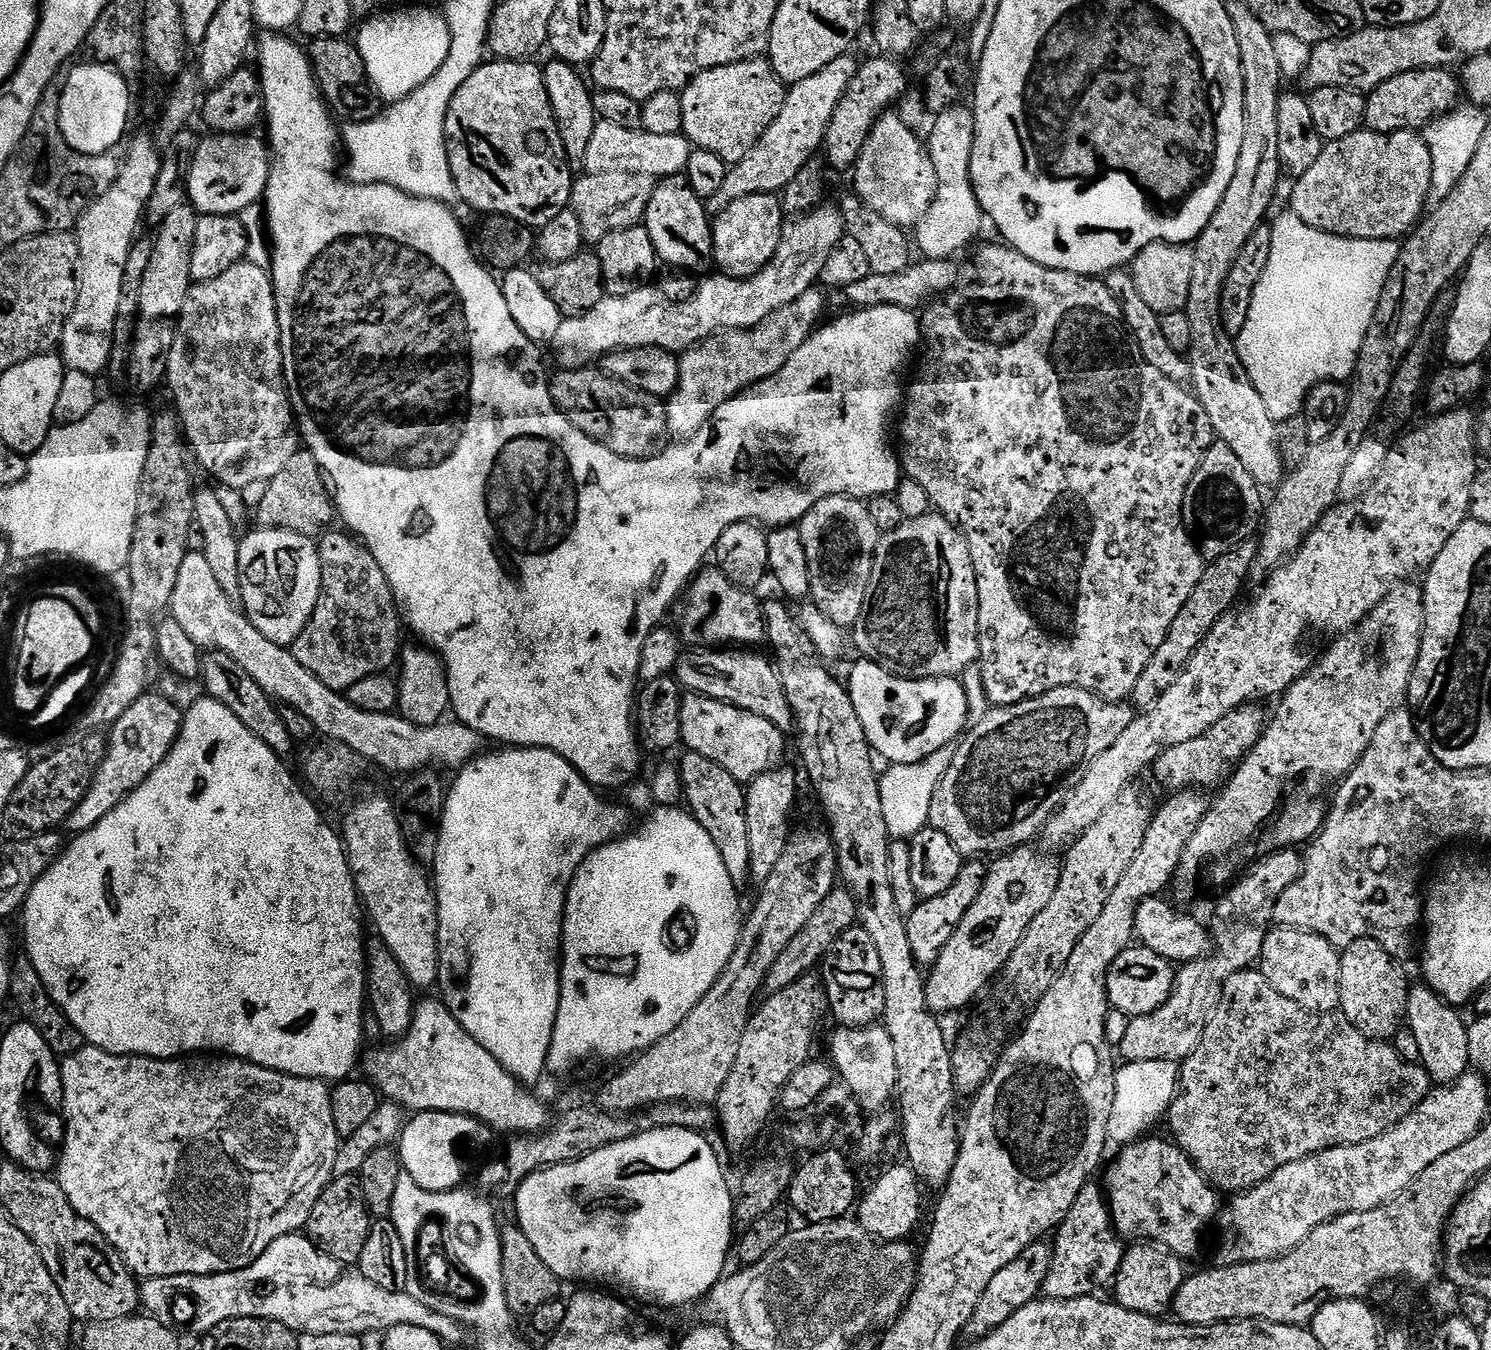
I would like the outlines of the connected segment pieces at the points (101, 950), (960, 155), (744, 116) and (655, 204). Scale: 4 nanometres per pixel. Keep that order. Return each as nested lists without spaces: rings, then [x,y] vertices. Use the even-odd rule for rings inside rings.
[[[203,698],[203,699],[204,699],[204,700],[196,700],[196,701],[194,701],[194,702],[193,702],[193,704],[192,704],[192,705],[190,705],[190,706],[189,706],[189,708],[186,708],[186,711],[185,711],[185,712],[184,712],[184,713],[183,713],[183,719],[182,719],[182,720],[181,720],[181,721],[180,721],[180,735],[179,735],[179,736],[178,736],[178,738],[177,738],[177,740],[176,740],[176,742],[175,742],[175,744],[174,744],[174,745],[173,745],[173,747],[172,747],[172,748],[171,748],[171,749],[170,749],[170,751],[169,751],[169,754],[168,754],[168,757],[166,757],[166,758],[165,758],[165,760],[164,760],[164,761],[163,761],[163,762],[162,762],[162,763],[161,763],[161,764],[160,764],[160,765],[158,765],[158,766],[157,766],[157,768],[156,768],[156,769],[154,769],[154,771],[153,771],[153,772],[152,772],[152,773],[150,773],[150,775],[149,775],[149,777],[148,777],[148,778],[146,778],[146,780],[145,780],[145,781],[144,781],[144,782],[142,782],[142,784],[141,784],[141,785],[138,785],[138,787],[137,787],[137,788],[136,788],[136,789],[135,789],[135,790],[133,790],[133,792],[131,792],[131,793],[130,793],[130,795],[129,795],[129,796],[128,796],[128,797],[127,797],[127,798],[125,798],[125,799],[124,799],[124,801],[123,801],[123,802],[122,802],[122,803],[120,803],[120,804],[119,804],[119,805],[118,805],[118,807],[117,807],[117,808],[115,808],[115,810],[114,810],[114,811],[112,811],[112,812],[111,812],[111,813],[110,813],[110,814],[106,814],[106,818],[102,818],[102,822],[98,822],[98,823],[97,823],[97,824],[95,824],[95,825],[94,825],[94,827],[93,827],[93,828],[91,828],[91,829],[90,829],[90,830],[86,830],[86,831],[85,831],[85,832],[82,832],[82,833],[79,833],[79,835],[77,835],[77,836],[76,836],[76,837],[75,837],[75,839],[73,839],[73,840],[76,840],[76,841],[74,841],[74,842],[73,842],[73,844],[72,844],[72,845],[70,845],[70,846],[69,846],[69,848],[68,848],[68,845],[67,845],[67,847],[65,847],[65,848],[64,848],[64,849],[63,849],[63,851],[61,851],[61,853],[60,853],[60,855],[59,855],[59,856],[57,856],[57,857],[56,857],[56,859],[55,859],[55,860],[53,860],[53,862],[52,862],[52,864],[51,864],[51,866],[49,866],[49,867],[48,867],[48,868],[47,868],[47,869],[46,869],[46,871],[45,871],[45,872],[44,872],[44,873],[43,873],[43,874],[42,874],[42,875],[40,875],[40,877],[38,877],[38,879],[37,879],[37,880],[36,880],[36,885],[34,885],[34,886],[33,886],[33,888],[32,888],[32,889],[31,889],[31,890],[30,890],[30,894],[29,894],[29,895],[28,895],[28,897],[27,897],[27,898],[26,898],[26,899],[24,899],[24,902],[23,902],[23,905],[22,905],[22,917],[23,917],[23,916],[24,916],[24,948],[25,948],[25,950],[26,950],[26,951],[28,951],[28,952],[25,952],[25,953],[26,953],[26,958],[27,958],[27,959],[28,959],[28,961],[29,961],[29,962],[30,962],[30,963],[31,963],[31,964],[32,964],[32,965],[33,965],[33,966],[34,966],[34,970],[38,970],[38,978],[42,978],[42,982],[43,982],[43,983],[44,983],[44,985],[45,985],[45,986],[46,986],[46,990],[47,990],[47,991],[48,991],[48,993],[49,993],[49,994],[50,994],[50,998],[51,998],[51,999],[52,999],[52,1001],[54,1001],[54,1003],[55,1003],[55,1004],[57,1004],[57,1005],[58,1005],[58,1007],[59,1007],[59,1008],[60,1008],[60,1011],[61,1011],[61,1012],[63,1012],[63,1014],[64,1014],[64,1016],[65,1016],[65,1017],[66,1017],[66,1019],[68,1019],[68,1023],[69,1023],[69,1024],[72,1024],[72,1025],[73,1025],[73,1026],[74,1026],[74,1027],[75,1027],[75,1028],[76,1028],[76,1029],[78,1029],[78,1031],[79,1031],[79,1032],[80,1032],[80,1033],[82,1033],[82,1034],[83,1034],[83,1035],[84,1035],[84,1039],[85,1039],[85,1041],[87,1041],[87,1043],[88,1043],[88,1044],[89,1044],[89,1045],[91,1045],[91,1047],[94,1047],[94,1048],[100,1048],[100,1049],[101,1049],[101,1050],[103,1050],[103,1051],[104,1051],[104,1052],[112,1052],[112,1053],[113,1053],[113,1054],[114,1054],[114,1055],[116,1055],[116,1056],[152,1056],[152,1057],[154,1057],[154,1058],[155,1058],[155,1060],[170,1060],[170,1059],[173,1059],[173,1058],[180,1058],[180,1057],[183,1057],[183,1056],[184,1056],[184,1055],[185,1055],[185,1054],[223,1054],[223,1055],[226,1055],[226,1056],[235,1056],[235,1057],[236,1057],[236,1059],[237,1059],[237,1060],[248,1060],[248,1061],[249,1061],[249,1062],[251,1062],[251,1063],[252,1063],[252,1064],[257,1064],[257,1065],[258,1065],[258,1066],[262,1066],[262,1067],[263,1067],[263,1068],[269,1068],[269,1069],[270,1069],[270,1070],[274,1070],[274,1071],[275,1071],[275,1072],[286,1072],[286,1073],[288,1073],[288,1075],[289,1075],[289,1076],[301,1076],[301,1077],[302,1077],[302,1078],[306,1078],[306,1079],[307,1079],[307,1080],[323,1080],[323,1081],[325,1081],[325,1082],[339,1082],[339,1081],[342,1081],[342,1080],[347,1080],[347,1079],[349,1079],[349,1077],[351,1077],[351,1076],[352,1076],[352,1075],[353,1075],[353,1072],[352,1072],[352,1067],[354,1067],[354,1066],[355,1066],[355,1064],[356,1064],[356,1059],[358,1059],[358,1058],[359,1058],[359,1056],[360,1056],[360,1039],[362,1039],[362,1038],[363,1038],[363,1036],[364,1036],[364,1012],[365,1012],[365,1016],[366,1016],[366,949],[365,949],[365,950],[364,950],[364,924],[365,924],[365,928],[366,928],[366,920],[365,920],[365,917],[364,917],[364,916],[363,916],[363,915],[362,915],[362,905],[361,905],[361,902],[360,902],[360,895],[358,895],[358,894],[357,894],[357,892],[356,892],[356,883],[355,883],[355,882],[354,882],[354,878],[353,878],[353,877],[352,877],[352,868],[351,868],[351,866],[350,866],[350,865],[348,865],[348,854],[347,854],[347,851],[346,851],[346,849],[345,849],[345,847],[344,847],[344,842],[343,842],[343,839],[342,839],[342,836],[341,836],[341,833],[340,833],[340,832],[339,832],[339,831],[337,831],[337,832],[335,832],[335,830],[334,830],[334,829],[332,829],[332,828],[331,828],[331,826],[330,826],[330,825],[328,825],[328,824],[327,824],[327,822],[326,822],[326,821],[324,821],[324,816],[323,816],[323,814],[322,814],[322,813],[324,813],[324,812],[323,812],[323,811],[321,811],[321,809],[320,809],[320,808],[319,808],[319,807],[318,807],[318,804],[317,804],[317,801],[316,801],[316,800],[315,800],[315,799],[313,799],[313,797],[312,797],[312,796],[311,796],[311,795],[309,795],[309,793],[308,793],[308,792],[307,792],[307,791],[305,791],[305,789],[304,789],[304,788],[303,788],[303,787],[302,787],[302,784],[301,784],[301,781],[300,781],[300,780],[299,780],[299,779],[297,779],[297,777],[296,777],[296,776],[295,776],[295,775],[293,775],[293,776],[294,776],[294,777],[292,777],[292,776],[291,776],[291,774],[290,774],[290,773],[288,773],[288,768],[287,768],[287,766],[286,766],[286,765],[284,765],[284,764],[287,764],[287,763],[285,763],[285,761],[284,761],[284,760],[283,760],[283,759],[281,759],[281,757],[279,757],[279,756],[277,756],[277,754],[276,754],[276,752],[275,752],[275,751],[274,751],[274,750],[270,750],[270,746],[266,746],[266,742],[262,742],[262,738],[258,738],[258,737],[257,737],[257,736],[255,736],[255,735],[254,735],[254,734],[250,734],[250,730],[246,730],[246,726],[242,726],[242,722],[238,722],[238,718],[234,718],[234,714],[230,714],[230,710],[226,710],[226,706],[222,706],[222,702],[218,702],[218,701],[217,701],[217,700],[213,700],[213,699],[211,699],[211,698]]]
[[[955,106],[937,115],[934,120],[936,125],[933,126],[932,133],[926,136],[928,157],[932,159],[934,174],[936,175],[936,197],[928,213],[914,229],[914,235],[916,235],[914,244],[917,249],[920,247],[921,253],[919,255],[929,260],[946,260],[955,257],[955,252],[962,251],[979,234],[980,227],[986,224],[986,217],[980,211],[976,192],[972,189],[972,175],[970,174],[972,147],[976,137],[976,118],[971,107],[962,107]]]
[[[764,58],[706,70],[685,84],[679,93],[683,135],[697,149],[712,151],[728,166],[734,165],[750,153],[781,113],[785,93],[785,83]]]
[[[684,174],[678,176],[665,176],[663,179],[659,181],[656,185],[656,189],[654,190],[654,194],[650,198],[650,202],[646,206],[646,210],[644,211],[644,219],[642,221],[642,227],[644,227],[647,232],[650,234],[650,242],[654,242],[654,250],[656,251],[657,257],[661,261],[664,260],[668,263],[667,267],[672,270],[679,270],[681,272],[687,272],[689,274],[697,274],[696,272],[704,272],[700,274],[708,274],[713,271],[714,268],[714,257],[712,254],[712,220],[710,219],[710,215],[707,210],[704,208],[705,201],[701,200],[698,194],[694,192],[688,183],[688,177]]]

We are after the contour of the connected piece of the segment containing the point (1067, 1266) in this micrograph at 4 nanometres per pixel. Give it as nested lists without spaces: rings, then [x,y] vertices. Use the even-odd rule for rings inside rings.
[[[1090,1182],[1078,1194],[1074,1206],[1066,1214],[1066,1218],[1055,1229],[1054,1247],[1052,1250],[1052,1265],[1050,1274],[1044,1283],[1043,1295],[1050,1300],[1073,1300],[1099,1293],[1099,1288],[1104,1288],[1113,1283],[1116,1271],[1126,1251],[1126,1244],[1118,1235],[1112,1225],[1112,1214],[1109,1205],[1100,1208],[1100,1204],[1092,1204],[1096,1200],[1096,1192],[1101,1185]],[[1096,1208],[1096,1212],[1092,1212]]]

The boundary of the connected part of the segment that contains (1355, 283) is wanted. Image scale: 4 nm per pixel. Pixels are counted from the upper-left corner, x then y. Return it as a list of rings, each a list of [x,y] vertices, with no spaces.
[[[1291,210],[1273,219],[1271,225],[1270,262],[1266,262],[1262,278],[1251,285],[1250,314],[1246,314],[1242,334],[1234,339],[1254,390],[1262,394],[1262,402],[1266,402],[1273,420],[1283,422],[1303,409],[1309,392],[1317,384],[1344,382],[1355,372],[1360,347],[1368,336],[1390,270],[1398,262],[1401,245],[1396,240],[1351,240],[1349,236],[1335,236],[1302,222]]]

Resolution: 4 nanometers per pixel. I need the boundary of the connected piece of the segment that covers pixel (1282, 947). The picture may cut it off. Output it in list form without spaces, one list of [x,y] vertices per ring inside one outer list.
[[[1273,927],[1264,940],[1260,951],[1258,970],[1278,990],[1278,994],[1286,994],[1290,1002],[1298,1002],[1307,1012],[1335,1013],[1340,1006],[1340,952],[1326,938],[1313,932],[1298,934],[1298,928]]]

